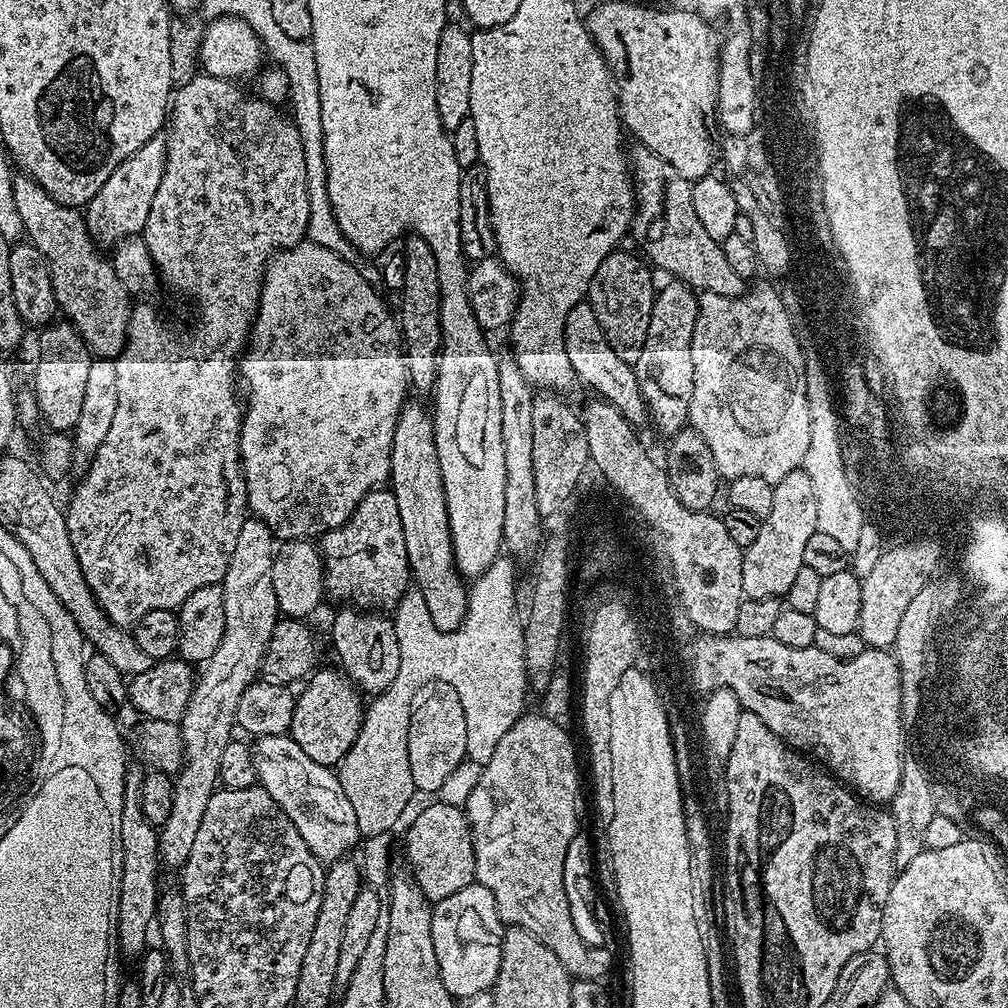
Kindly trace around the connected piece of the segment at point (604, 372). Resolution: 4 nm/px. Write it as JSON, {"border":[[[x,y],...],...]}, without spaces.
{"border":[[[581,302],[574,306],[574,310],[570,310],[570,314],[566,314],[564,349],[581,385],[584,383],[592,394],[607,404],[613,404],[633,428],[640,430],[643,429],[643,424],[649,423],[648,407],[642,398],[642,390],[638,390],[635,367],[622,362],[622,358],[618,358],[618,354],[610,350],[610,342],[606,342],[606,334],[602,334],[602,326],[598,326],[598,317],[587,302]]]}

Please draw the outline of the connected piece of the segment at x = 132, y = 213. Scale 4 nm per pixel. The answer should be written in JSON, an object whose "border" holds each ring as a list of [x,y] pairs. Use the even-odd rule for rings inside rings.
{"border":[[[163,135],[150,138],[150,142],[146,142],[142,150],[136,150],[134,154],[130,154],[130,158],[126,158],[126,162],[122,162],[122,166],[118,166],[118,170],[114,170],[110,178],[106,178],[102,190],[94,194],[94,198],[86,206],[83,217],[88,225],[88,232],[97,245],[115,246],[121,240],[127,240],[130,236],[140,236],[143,233],[146,218],[150,218],[150,206],[154,206],[154,194],[158,194],[158,182],[162,182],[162,170],[166,170],[167,145],[168,141]]]}

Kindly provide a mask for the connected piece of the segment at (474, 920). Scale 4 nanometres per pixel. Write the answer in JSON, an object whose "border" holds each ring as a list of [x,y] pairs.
{"border":[[[473,882],[450,894],[450,898],[435,901],[430,934],[434,938],[434,954],[438,954],[440,977],[453,998],[482,994],[495,985],[502,962],[500,941],[504,933],[494,894],[486,886]]]}

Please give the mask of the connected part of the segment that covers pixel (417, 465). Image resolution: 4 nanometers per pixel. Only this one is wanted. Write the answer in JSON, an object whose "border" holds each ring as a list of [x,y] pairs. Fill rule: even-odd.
{"border":[[[416,398],[405,400],[398,414],[388,479],[394,502],[398,502],[398,518],[402,518],[402,534],[406,537],[406,558],[412,580],[426,598],[426,610],[430,610],[434,626],[443,632],[453,632],[468,616],[470,588],[456,567],[432,418],[429,409],[424,409],[419,403],[423,404]]]}

